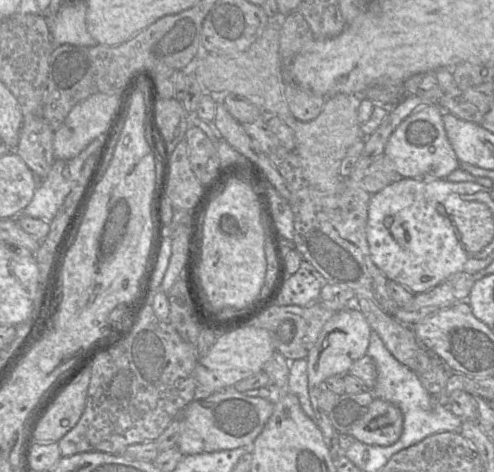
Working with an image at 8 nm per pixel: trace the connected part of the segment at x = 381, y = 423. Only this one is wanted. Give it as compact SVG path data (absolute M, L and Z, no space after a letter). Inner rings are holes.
M374 398L366 413L349 429L356 440L379 446L390 446L401 436L403 414L394 404Z

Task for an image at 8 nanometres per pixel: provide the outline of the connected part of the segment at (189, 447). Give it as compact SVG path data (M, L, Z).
M233 387L206 398L192 400L180 412L180 437L176 446L183 456L252 446L273 412L273 402L248 396Z

